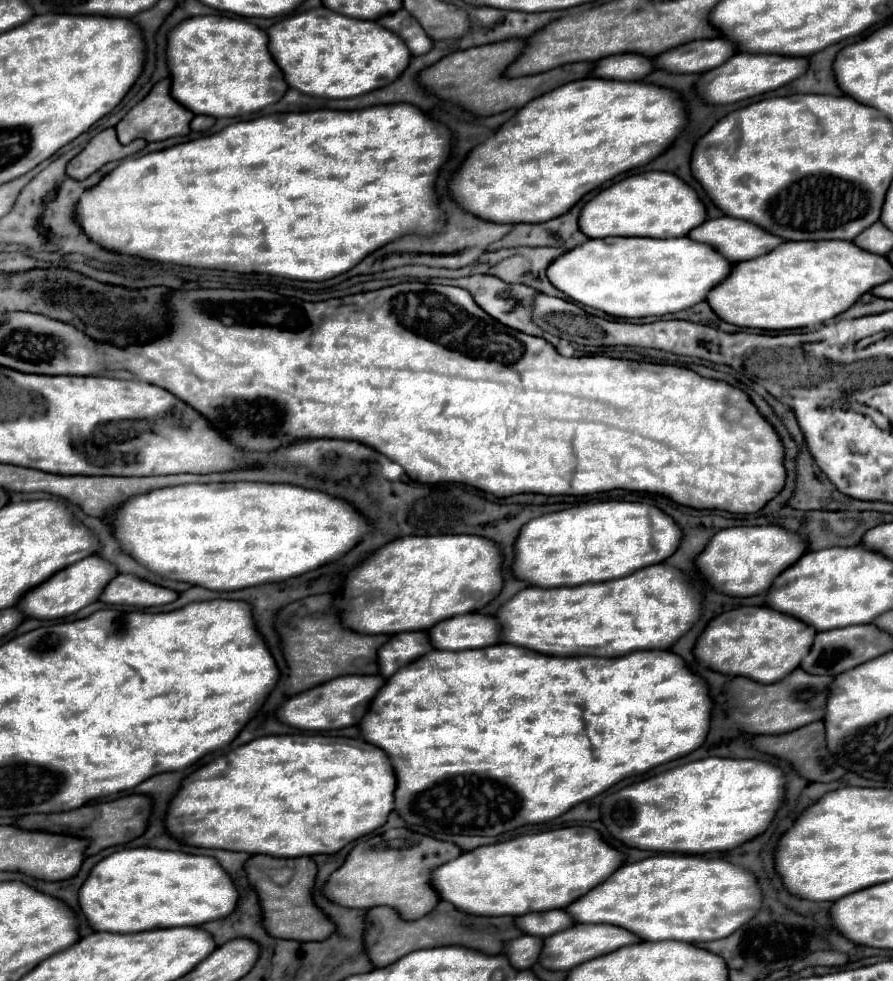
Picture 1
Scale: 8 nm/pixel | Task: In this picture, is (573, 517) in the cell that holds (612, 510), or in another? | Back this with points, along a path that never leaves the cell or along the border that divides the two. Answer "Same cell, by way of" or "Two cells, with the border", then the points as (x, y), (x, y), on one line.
Same cell, by way of (592, 511)

